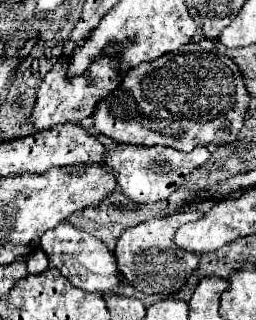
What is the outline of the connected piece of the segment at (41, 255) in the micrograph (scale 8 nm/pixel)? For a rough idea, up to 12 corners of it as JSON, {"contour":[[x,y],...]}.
{"contour":[[38,248],[29,255],[29,274],[39,274],[49,268],[49,260]]}

